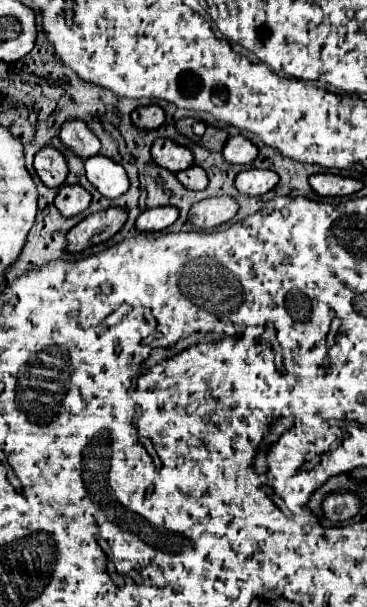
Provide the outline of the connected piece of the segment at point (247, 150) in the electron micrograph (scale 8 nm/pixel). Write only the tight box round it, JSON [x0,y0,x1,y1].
[223,135,259,163]

